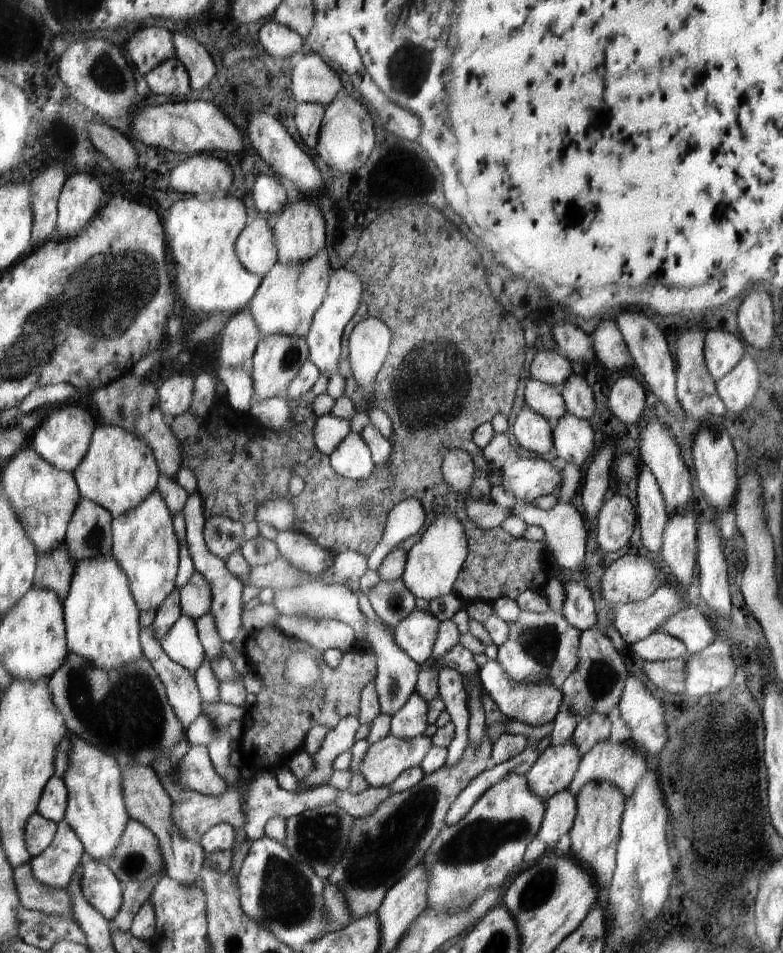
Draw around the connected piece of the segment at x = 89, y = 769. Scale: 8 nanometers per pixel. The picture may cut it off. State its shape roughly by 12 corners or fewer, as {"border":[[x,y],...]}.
{"border":[[70,733],[65,820],[88,858],[132,820],[116,755]]}

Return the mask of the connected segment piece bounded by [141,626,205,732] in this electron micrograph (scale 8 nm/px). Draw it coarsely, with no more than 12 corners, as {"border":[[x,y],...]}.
{"border":[[153,626],[145,657],[187,732],[205,712],[196,674],[170,658]]}

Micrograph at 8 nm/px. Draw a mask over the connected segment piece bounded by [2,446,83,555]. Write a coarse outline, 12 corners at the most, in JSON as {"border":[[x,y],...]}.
{"border":[[32,446],[2,482],[40,555],[66,542],[75,473]]}

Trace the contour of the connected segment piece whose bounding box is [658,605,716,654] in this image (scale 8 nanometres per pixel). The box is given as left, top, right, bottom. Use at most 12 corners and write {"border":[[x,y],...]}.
{"border":[[692,605],[673,614],[658,631],[679,638],[690,654],[716,637]]}

